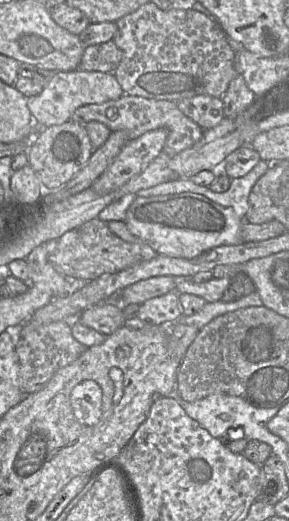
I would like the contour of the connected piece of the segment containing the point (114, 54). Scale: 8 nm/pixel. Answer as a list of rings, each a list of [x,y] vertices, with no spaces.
[[[113,40],[87,46],[78,69],[114,73],[123,57],[122,50]]]

